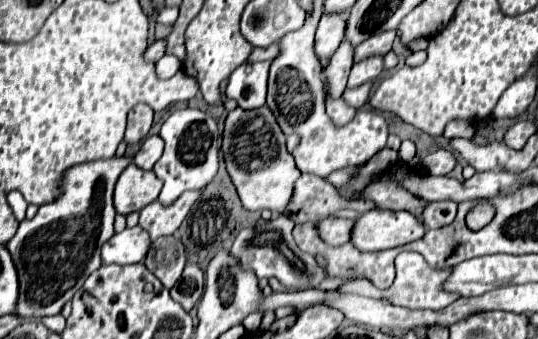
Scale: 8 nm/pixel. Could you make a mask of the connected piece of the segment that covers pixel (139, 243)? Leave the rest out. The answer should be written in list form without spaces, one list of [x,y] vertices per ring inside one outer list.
[[[140,226],[124,228],[122,232],[114,234],[102,246],[102,264],[136,264],[142,262],[148,248],[150,236]]]

